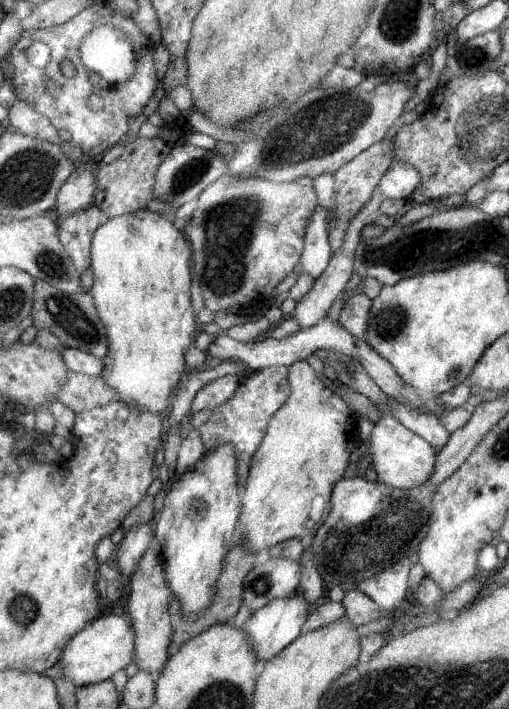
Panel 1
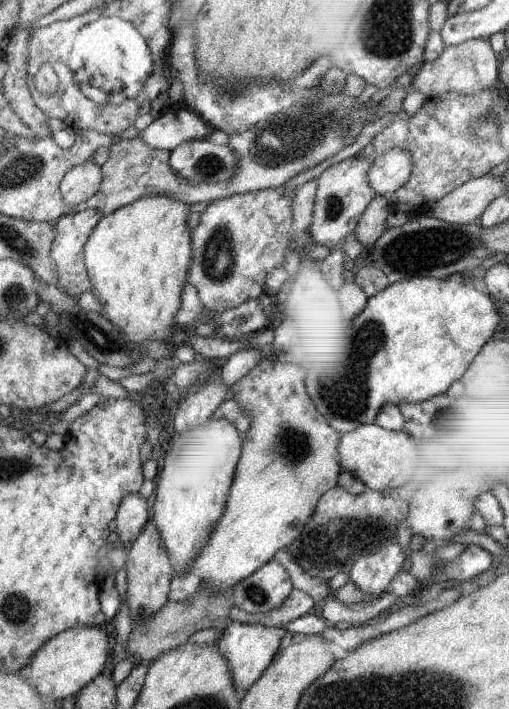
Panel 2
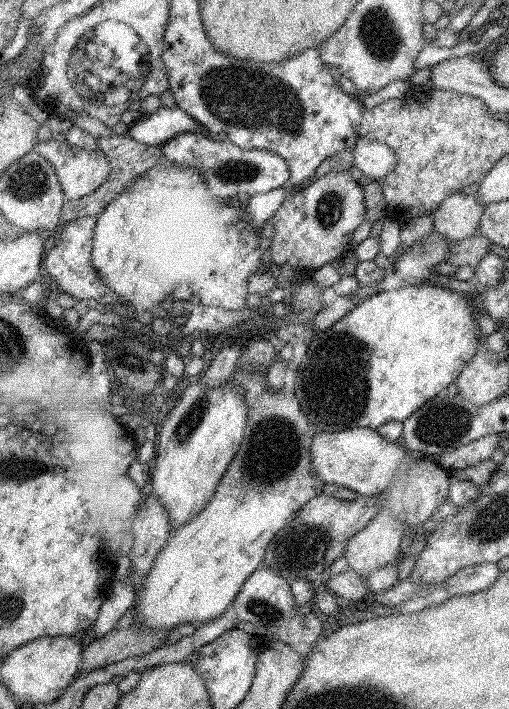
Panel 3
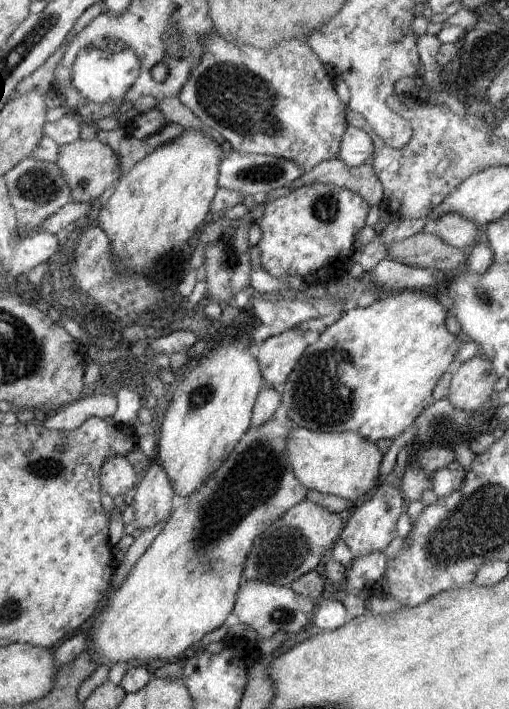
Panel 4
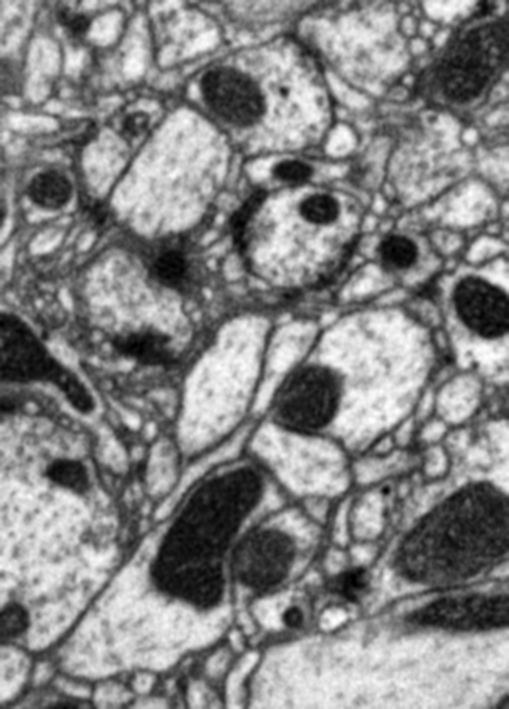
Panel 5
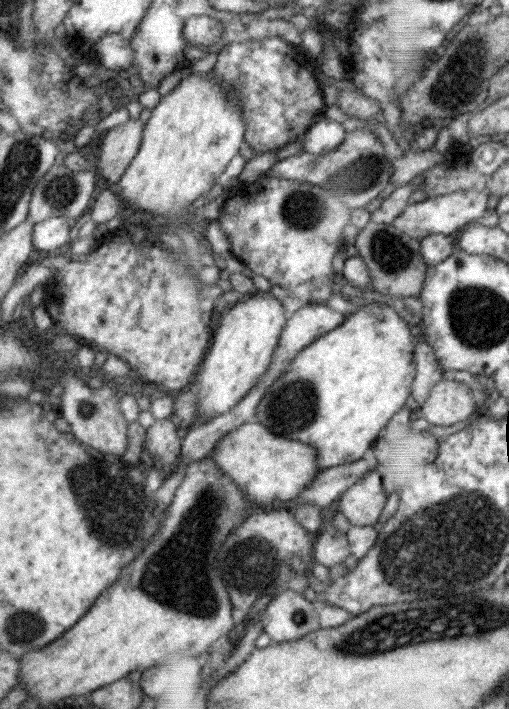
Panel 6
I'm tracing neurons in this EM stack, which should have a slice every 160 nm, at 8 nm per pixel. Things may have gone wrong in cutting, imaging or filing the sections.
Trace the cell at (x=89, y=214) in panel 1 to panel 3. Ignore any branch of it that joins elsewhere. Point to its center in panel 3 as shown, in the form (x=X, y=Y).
(x=70, y=264)

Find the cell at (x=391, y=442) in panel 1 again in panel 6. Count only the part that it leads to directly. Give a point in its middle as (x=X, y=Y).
(x=271, y=471)

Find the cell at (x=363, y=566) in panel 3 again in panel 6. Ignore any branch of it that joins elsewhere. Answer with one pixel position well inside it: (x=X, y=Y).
(x=362, y=505)

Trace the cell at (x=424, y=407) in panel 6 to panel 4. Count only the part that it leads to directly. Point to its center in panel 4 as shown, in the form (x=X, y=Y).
(x=472, y=384)

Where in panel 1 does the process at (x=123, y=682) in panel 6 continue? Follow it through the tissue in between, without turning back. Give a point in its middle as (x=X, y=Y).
(x=97, y=702)

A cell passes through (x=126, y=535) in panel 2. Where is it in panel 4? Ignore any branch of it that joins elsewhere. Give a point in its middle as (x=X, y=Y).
(x=119, y=476)

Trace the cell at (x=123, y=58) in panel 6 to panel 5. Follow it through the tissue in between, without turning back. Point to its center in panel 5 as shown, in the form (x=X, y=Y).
(x=102, y=33)

